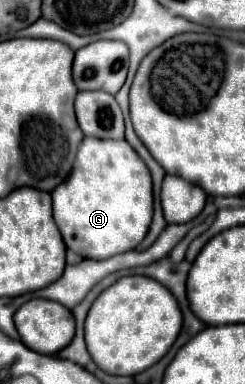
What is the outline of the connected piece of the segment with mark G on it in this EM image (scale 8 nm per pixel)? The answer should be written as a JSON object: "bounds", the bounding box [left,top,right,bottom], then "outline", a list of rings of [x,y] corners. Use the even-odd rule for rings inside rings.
{"bounds":[51,137,153,259],"outline":[[[85,137],[77,151],[77,159],[73,163],[73,171],[69,173],[69,179],[65,179],[61,187],[55,187],[51,197],[53,219],[63,235],[67,249],[85,259],[109,259],[109,255],[119,255],[135,249],[147,235],[153,217],[153,189],[149,169],[127,141]]]}

